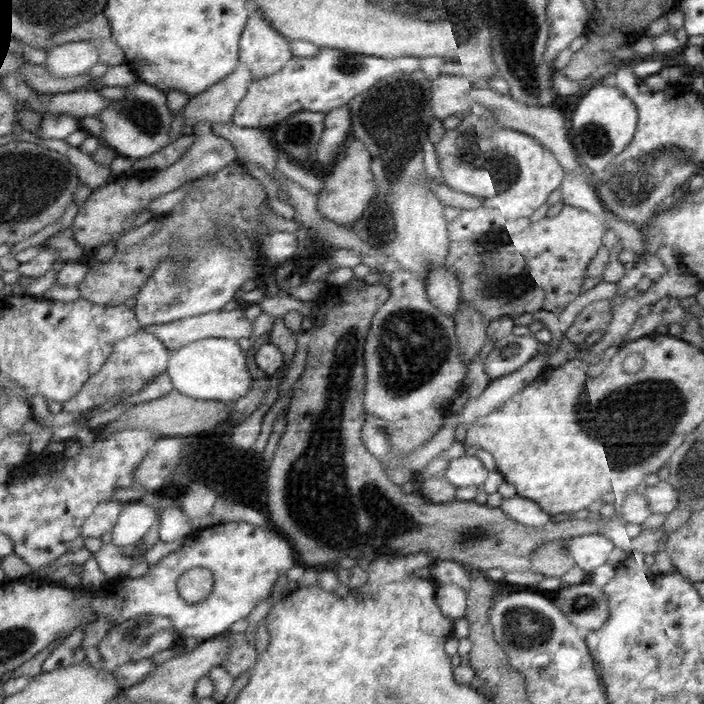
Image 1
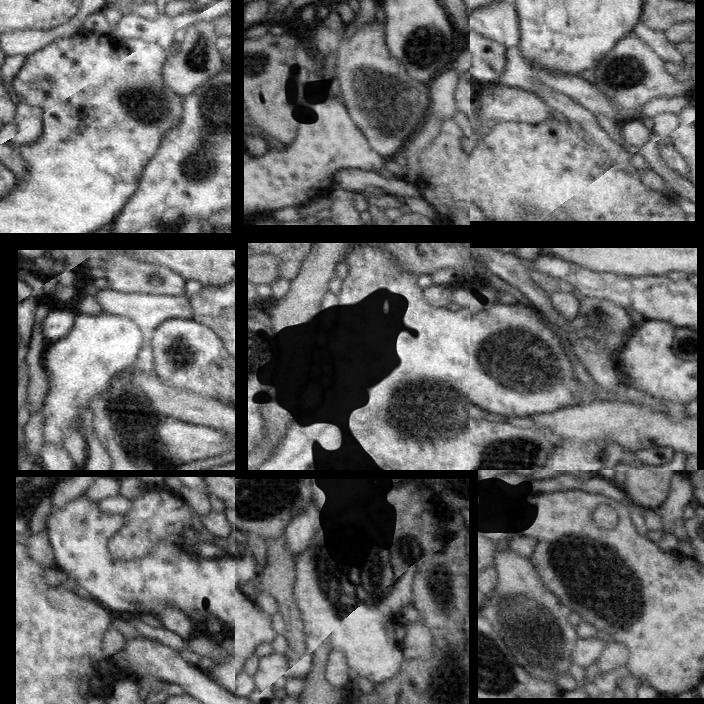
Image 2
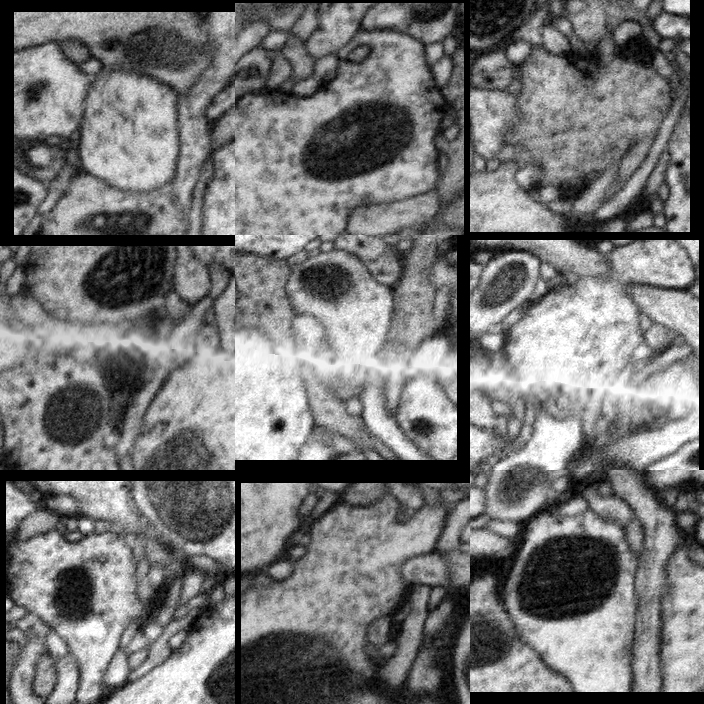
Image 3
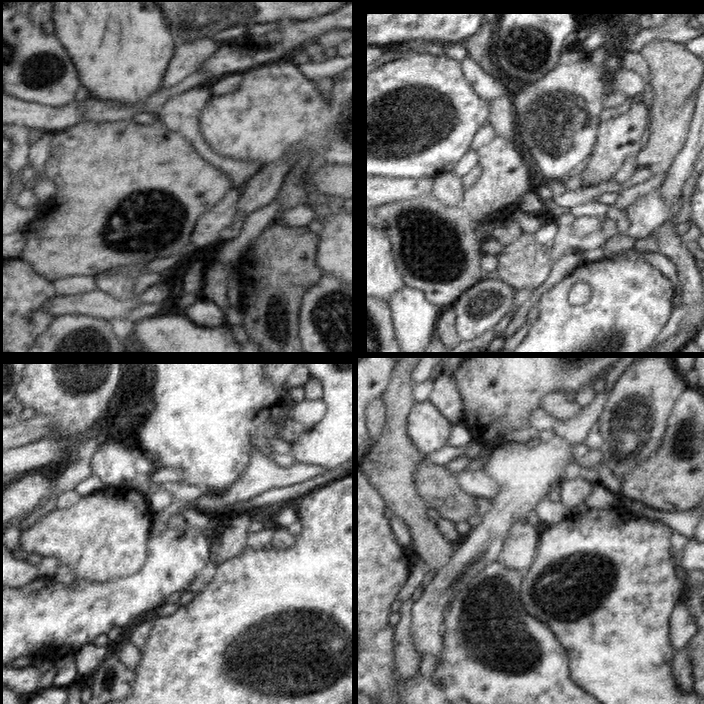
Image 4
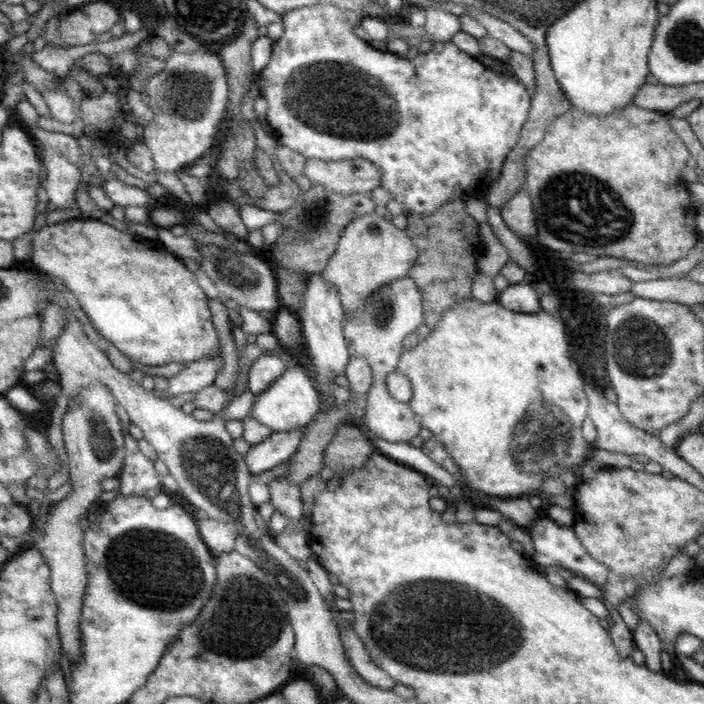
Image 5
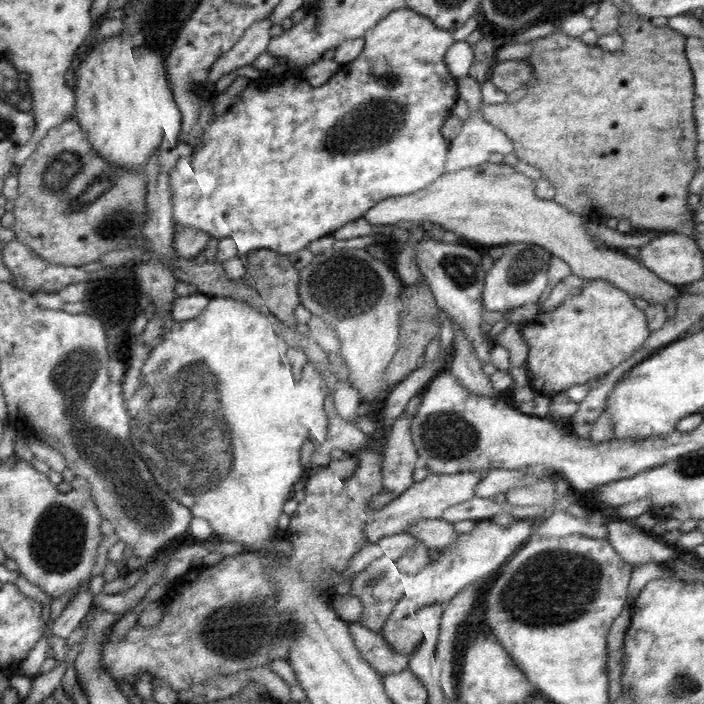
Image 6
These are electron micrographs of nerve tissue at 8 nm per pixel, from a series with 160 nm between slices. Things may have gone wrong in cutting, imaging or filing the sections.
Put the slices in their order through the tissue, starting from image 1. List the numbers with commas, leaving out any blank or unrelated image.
1, 2, 4, 5, 3, 6

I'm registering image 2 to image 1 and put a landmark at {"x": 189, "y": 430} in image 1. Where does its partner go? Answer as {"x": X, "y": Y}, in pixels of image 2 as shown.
{"x": 129, "y": 406}

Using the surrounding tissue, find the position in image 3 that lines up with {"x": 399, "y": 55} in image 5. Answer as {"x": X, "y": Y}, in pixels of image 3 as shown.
{"x": 306, "y": 94}

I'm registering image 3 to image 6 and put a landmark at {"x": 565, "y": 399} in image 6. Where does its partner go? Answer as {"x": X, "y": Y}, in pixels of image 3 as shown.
{"x": 551, "y": 401}

